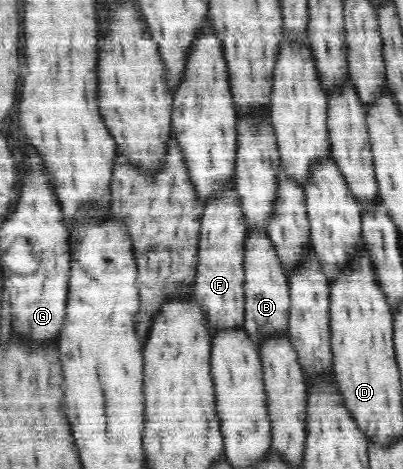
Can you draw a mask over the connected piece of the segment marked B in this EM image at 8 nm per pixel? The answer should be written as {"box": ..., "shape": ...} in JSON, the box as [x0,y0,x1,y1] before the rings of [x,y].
{"box":[243,228,291,349],"shape":[[[256,228],[247,232],[245,243],[247,250],[244,251],[244,296],[246,297],[243,329],[250,337],[250,341],[259,349],[266,337],[288,337],[291,309],[289,278],[281,267],[280,259],[266,229]]]}

